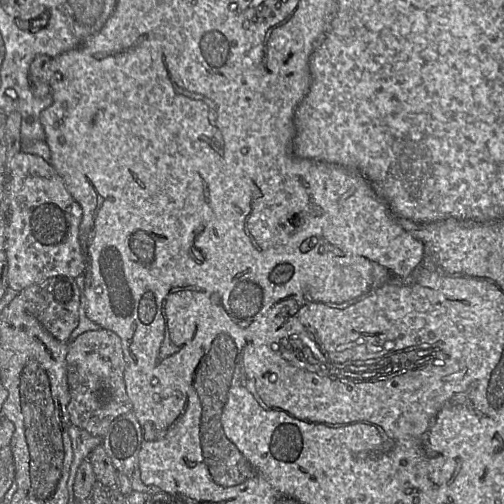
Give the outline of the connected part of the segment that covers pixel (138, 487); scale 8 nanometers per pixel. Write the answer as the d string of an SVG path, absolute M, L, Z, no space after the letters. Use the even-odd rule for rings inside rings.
M130 411L117 417L102 438L103 447L119 473L126 475L137 492L151 492L140 478L138 454L142 443L142 429Z

